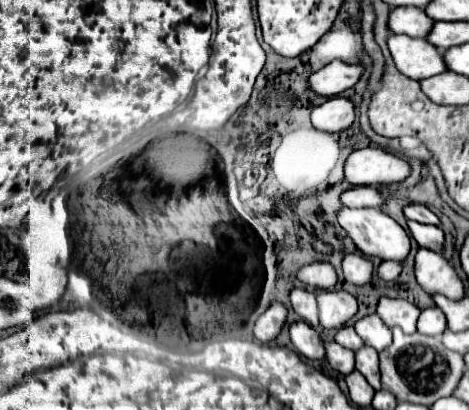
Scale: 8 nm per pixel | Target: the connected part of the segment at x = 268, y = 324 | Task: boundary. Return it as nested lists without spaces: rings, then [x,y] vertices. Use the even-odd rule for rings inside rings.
[[[273,302],[255,322],[255,328],[253,328],[253,334],[259,342],[267,344],[271,340],[277,338],[277,334],[281,332],[283,324],[287,320],[287,308],[279,302]]]

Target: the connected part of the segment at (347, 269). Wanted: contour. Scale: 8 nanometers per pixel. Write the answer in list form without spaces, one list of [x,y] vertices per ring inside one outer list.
[[[347,254],[343,258],[343,276],[347,282],[355,284],[355,286],[363,286],[371,280],[371,272],[373,272],[373,264],[369,258],[363,258],[359,254]]]

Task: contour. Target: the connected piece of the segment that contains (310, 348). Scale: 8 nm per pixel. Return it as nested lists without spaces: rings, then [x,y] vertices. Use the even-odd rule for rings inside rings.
[[[295,322],[295,324],[291,324],[289,336],[291,336],[291,342],[293,342],[295,350],[301,356],[305,356],[309,360],[323,358],[323,354],[325,354],[323,342],[321,342],[319,334],[307,322]]]

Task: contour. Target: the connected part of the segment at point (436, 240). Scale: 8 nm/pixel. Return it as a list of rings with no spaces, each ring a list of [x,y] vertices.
[[[407,220],[407,226],[421,248],[429,248],[433,252],[443,250],[443,230],[439,226],[427,226],[419,222],[411,222],[411,220]]]

